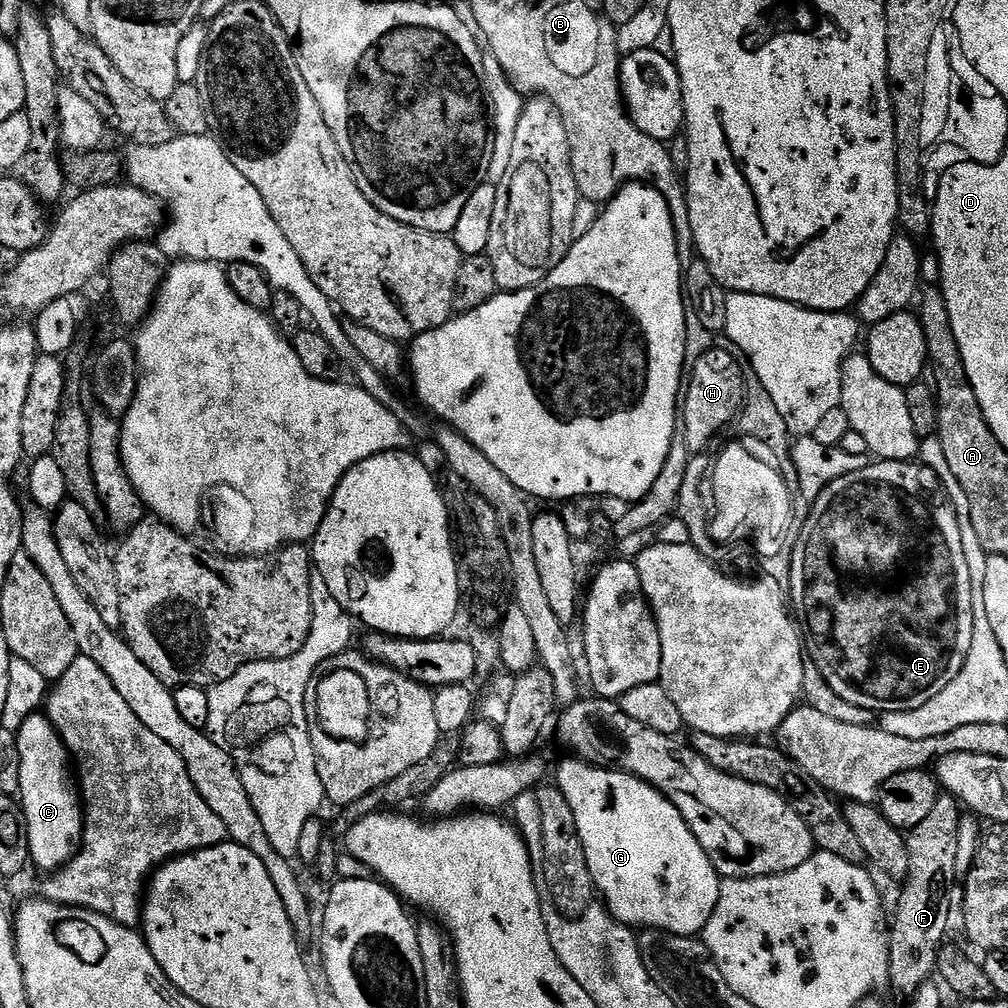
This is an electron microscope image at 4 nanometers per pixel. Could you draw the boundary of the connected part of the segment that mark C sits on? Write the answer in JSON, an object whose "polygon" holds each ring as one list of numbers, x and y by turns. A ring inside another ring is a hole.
{"polygon":[[35,714,26,717,14,733,14,743,16,761,20,763,18,766,20,779,18,803,24,812,24,825,28,831,28,854,33,865,37,864,44,874,51,874,56,869,64,867,76,855,80,840,84,836,84,809,82,797,78,791,78,780,70,767,70,757,68,748,64,745,64,739,60,737,47,715]]}

